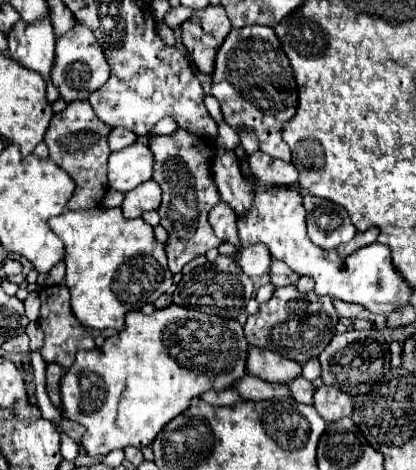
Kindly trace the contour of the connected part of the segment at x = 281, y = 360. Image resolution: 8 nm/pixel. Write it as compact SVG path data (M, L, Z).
M251 347L247 353L247 373L269 383L287 383L301 375L301 367L269 349Z

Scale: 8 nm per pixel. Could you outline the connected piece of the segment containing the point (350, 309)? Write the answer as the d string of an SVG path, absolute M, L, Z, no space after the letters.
M335 301L335 309L341 317L349 317L349 319L355 319L363 307L361 305L355 305L355 303L345 303L345 301Z

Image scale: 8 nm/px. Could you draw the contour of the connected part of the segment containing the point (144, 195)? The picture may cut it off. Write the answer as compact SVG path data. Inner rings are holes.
M149 179L139 187L131 189L129 193L125 193L121 211L125 217L133 219L133 217L141 217L143 211L155 211L159 203L161 203L161 189L153 179Z

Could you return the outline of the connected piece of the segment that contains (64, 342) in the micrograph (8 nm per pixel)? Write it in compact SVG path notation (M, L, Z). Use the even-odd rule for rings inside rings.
M65 285L49 287L41 291L41 315L39 315L39 325L45 333L45 343L41 347L41 355L45 361L57 361L63 367L69 367L73 363L73 357L79 349L93 349L93 337L89 331L73 317L69 309L69 289Z

